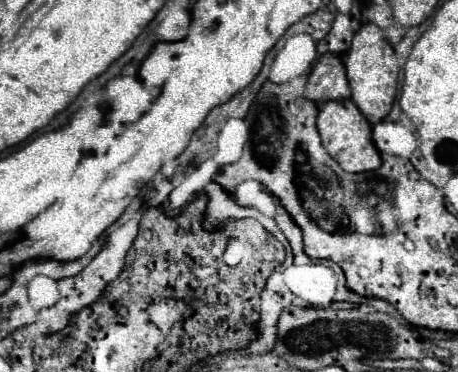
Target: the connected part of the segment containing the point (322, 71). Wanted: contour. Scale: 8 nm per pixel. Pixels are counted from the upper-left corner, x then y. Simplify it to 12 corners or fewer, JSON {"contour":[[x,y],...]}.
{"contour":[[325,52],[309,72],[307,98],[351,98],[339,54]]}

